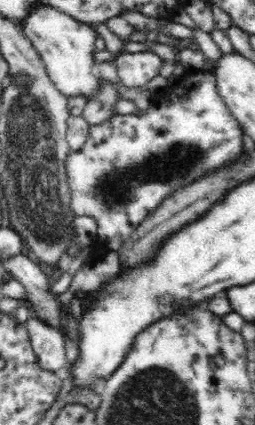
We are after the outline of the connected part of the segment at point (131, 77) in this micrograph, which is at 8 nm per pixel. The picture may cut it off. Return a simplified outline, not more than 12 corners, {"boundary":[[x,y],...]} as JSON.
{"boundary":[[148,50],[119,54],[117,73],[125,87],[145,86],[163,61]]}

